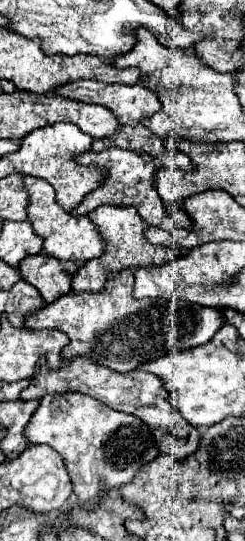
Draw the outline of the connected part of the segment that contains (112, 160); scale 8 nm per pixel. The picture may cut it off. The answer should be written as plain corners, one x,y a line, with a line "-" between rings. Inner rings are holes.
106,148
102,152
84,152
78,156
78,164
100,164
106,166
108,178
104,184
100,184
96,190
92,190
84,202
74,208
70,214
72,216
88,216
92,210
96,210
102,204
108,206
128,206
130,204
138,210
138,214
144,218
146,224
158,228
158,212
162,210
162,200
158,200
158,192
154,190
154,172
158,170
154,158
146,152
130,152
122,148

